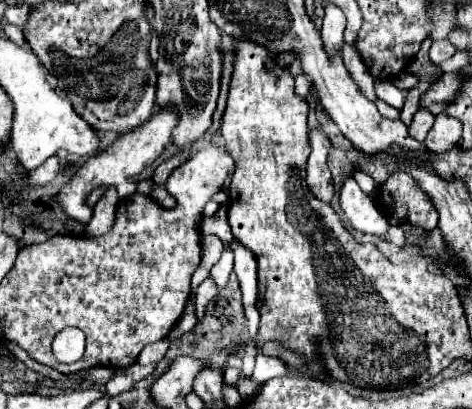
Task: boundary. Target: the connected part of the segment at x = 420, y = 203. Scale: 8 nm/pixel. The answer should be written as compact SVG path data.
M392 174L384 184L390 184L392 190L396 188L396 198L384 210L390 210L396 200L402 200L408 206L410 224L422 226L426 230L436 228L438 218L436 212L432 210L432 202L428 202L428 198L424 198L424 194L420 194L420 190L412 186L412 178L404 178L404 174Z

